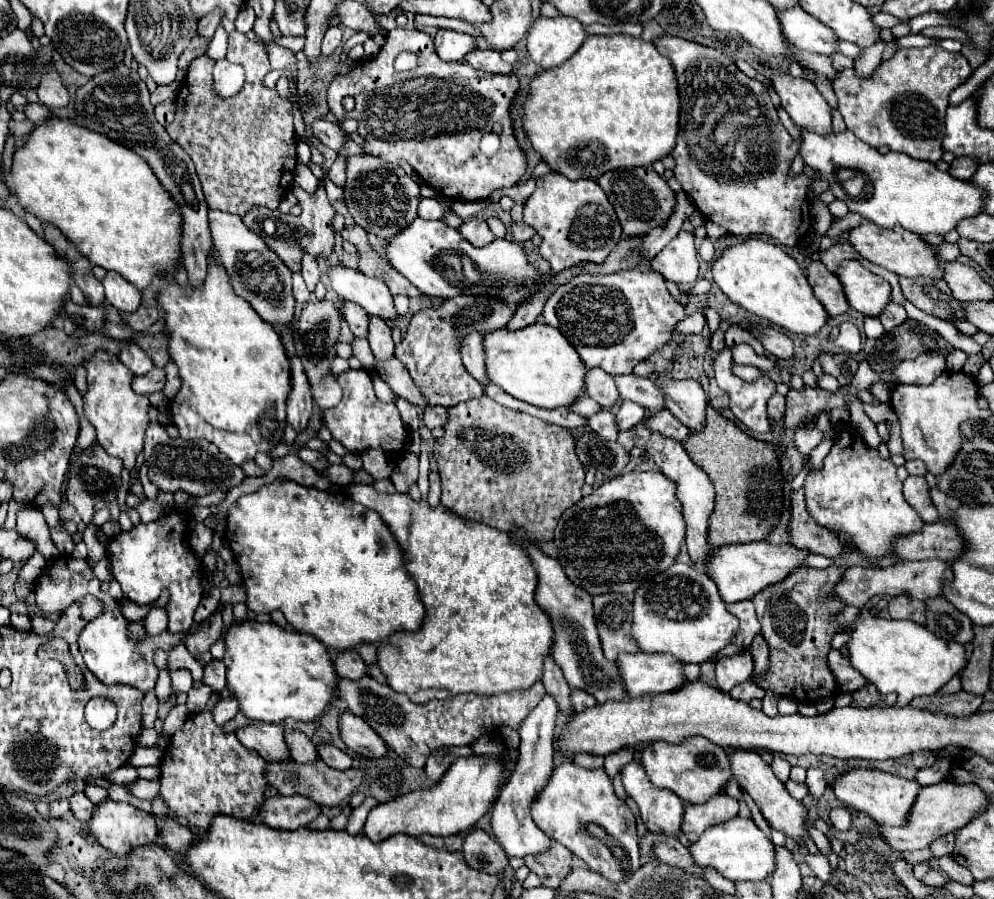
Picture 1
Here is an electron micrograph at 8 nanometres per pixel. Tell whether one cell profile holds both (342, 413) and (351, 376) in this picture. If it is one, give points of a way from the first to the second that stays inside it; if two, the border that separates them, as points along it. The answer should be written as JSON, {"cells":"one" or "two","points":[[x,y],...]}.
{"cells":"one","points":[[355,402]]}

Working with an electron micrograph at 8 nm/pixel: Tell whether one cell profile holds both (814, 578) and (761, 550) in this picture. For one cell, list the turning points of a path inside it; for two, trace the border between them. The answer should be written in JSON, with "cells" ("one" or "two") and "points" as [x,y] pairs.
{"cells":"two","points":[[752,600],[760,591],[765,590],[766,587],[781,583],[788,575],[805,566]]}

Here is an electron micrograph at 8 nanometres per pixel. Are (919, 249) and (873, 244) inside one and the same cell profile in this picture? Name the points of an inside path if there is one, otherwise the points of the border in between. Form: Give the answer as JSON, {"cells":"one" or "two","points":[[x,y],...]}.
{"cells":"one","points":[[896,249]]}

